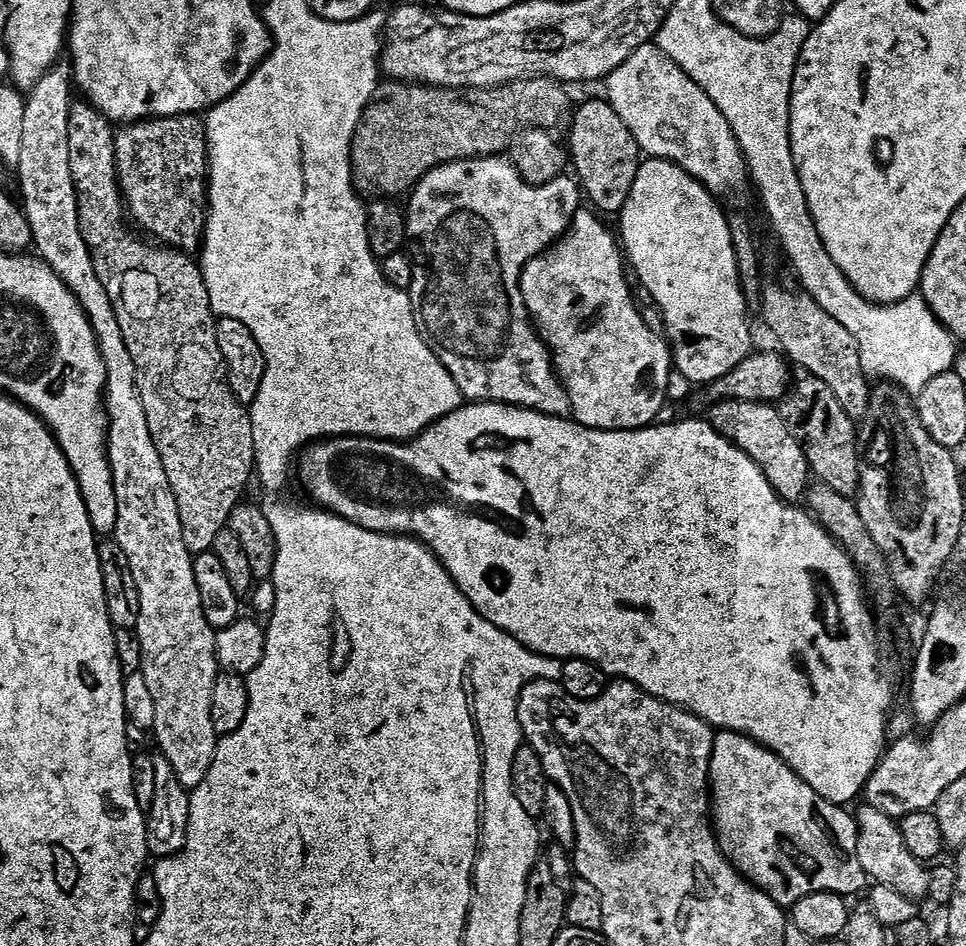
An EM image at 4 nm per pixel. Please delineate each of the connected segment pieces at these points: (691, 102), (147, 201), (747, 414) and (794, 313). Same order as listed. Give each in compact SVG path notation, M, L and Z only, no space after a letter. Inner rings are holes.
M655 43L644 44L618 70L611 72L606 78L608 93L606 99L612 109L626 122L626 130L634 134L641 153L645 157L668 160L686 170L698 182L708 187L709 192L717 198L724 198L727 192L736 192L745 183L749 183L748 162L744 151L738 146L738 138L734 138L734 130L726 118L722 118L722 110L714 106L712 99L702 90L702 86L694 83Z
M199 115L162 116L150 120L137 120L135 124L125 124L116 134L116 173L120 183L120 192L124 196L124 207L131 223L141 228L153 241L176 249L177 252L196 254L201 251L204 242L204 223L208 221L208 136L204 133L204 120Z
M717 400L706 413L706 419L718 434L738 445L760 467L770 486L786 502L805 499L810 487L808 459L794 434L786 426L779 407L750 400Z
M765 283L762 305L765 326L780 343L779 351L795 367L797 364L797 369L814 374L814 378L822 378L822 382L830 386L834 398L842 402L846 414L862 418L868 409L870 380L860 361L854 338L850 338L850 330L846 330L838 318L830 318L830 314L826 314L826 310L822 310L822 306L818 306L807 292L795 291L791 292L780 284Z

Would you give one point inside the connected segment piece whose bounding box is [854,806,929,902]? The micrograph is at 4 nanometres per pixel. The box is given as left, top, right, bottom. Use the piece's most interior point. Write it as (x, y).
(885, 860)

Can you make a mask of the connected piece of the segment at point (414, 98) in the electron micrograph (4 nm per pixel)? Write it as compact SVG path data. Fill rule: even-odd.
M543 76L512 80L496 88L432 88L428 84L410 84L403 80L381 83L352 139L352 185L369 201L407 197L431 168L455 160L498 156L507 153L516 137L526 129L556 130L562 124L567 125L574 104L566 91L561 81Z

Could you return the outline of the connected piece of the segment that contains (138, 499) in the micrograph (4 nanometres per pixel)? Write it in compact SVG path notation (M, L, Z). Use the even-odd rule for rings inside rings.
M63 62L53 64L44 73L44 77L32 87L32 91L27 93L24 101L24 113L22 114L22 154L20 155L18 165L18 171L20 171L20 190L24 194L22 207L26 218L30 222L32 243L35 251L38 253L39 259L43 260L45 264L49 264L54 270L54 274L58 274L58 278L62 278L62 282L74 294L74 298L78 298L78 302L82 306L82 310L94 330L96 345L100 348L102 362L106 366L106 386L104 387L104 405L108 409L106 439L108 441L108 461L112 467L112 481L114 482L114 494L116 495L116 530L114 539L118 541L122 546L123 552L126 553L126 559L130 561L130 571L134 573L134 586L138 586L140 617L138 618L134 631L136 637L142 642L142 666L140 667L140 671L144 673L146 683L150 685L150 695L154 698L154 744L156 740L157 746L160 747L158 749L159 753L166 757L170 762L170 766L174 766L174 774L178 774L178 782L182 782L184 788L191 790L199 786L202 778L206 778L206 774L214 762L214 754L216 753L218 734L214 730L212 695L214 694L214 682L218 675L216 660L217 629L212 628L210 622L206 622L206 614L202 614L202 598L198 598L198 582L194 582L194 566L192 565L194 557L186 546L186 538L182 538L182 518L178 518L178 502L174 498L174 490L170 490L170 478L166 478L166 466L162 466L162 458L158 454L158 446L154 446L154 438L150 438L150 422L146 422L146 410L142 410L142 398L138 394L134 358L130 358L130 349L126 346L126 338L122 338L122 326L118 326L118 314L114 314L114 302L110 302L110 294L106 294L106 286L102 286L102 282L98 278L98 270L94 270L94 262L90 258L90 250L82 238L82 230L78 222L78 198L74 190L74 178L70 174L70 130L68 127L70 126L70 106L73 102L73 96L74 77L71 63L68 62L64 62L64 64Z

